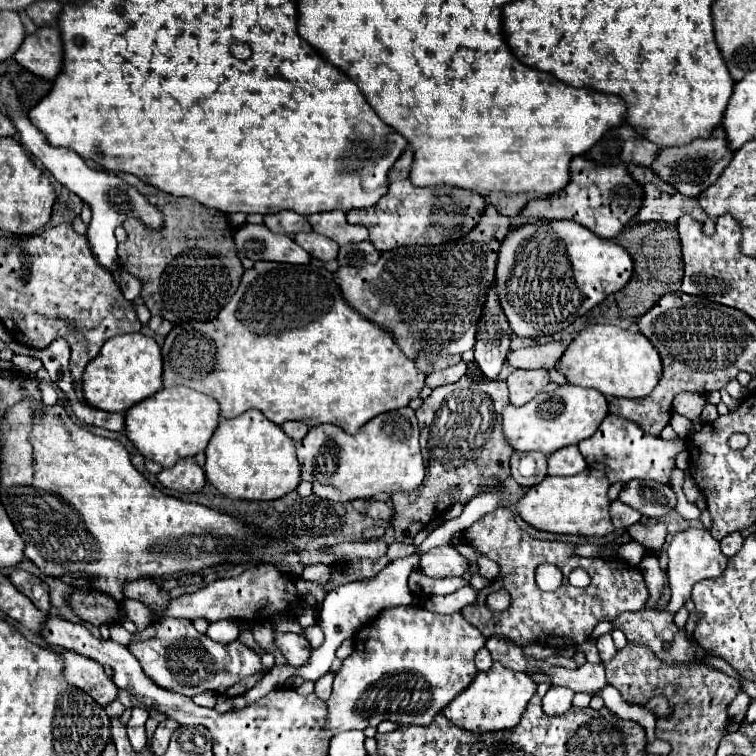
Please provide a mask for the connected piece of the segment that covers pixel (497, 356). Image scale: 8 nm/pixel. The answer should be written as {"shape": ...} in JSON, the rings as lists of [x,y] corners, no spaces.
{"shape":[[[492,290],[492,294],[486,300],[486,308],[482,310],[482,318],[478,322],[474,346],[474,358],[488,380],[498,378],[506,354],[510,350],[510,336],[512,330],[498,304],[496,290]]]}

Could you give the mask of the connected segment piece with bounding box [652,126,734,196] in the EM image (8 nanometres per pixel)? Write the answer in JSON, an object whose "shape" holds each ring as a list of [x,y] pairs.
{"shape":[[[716,126],[710,134],[710,138],[698,138],[686,146],[670,146],[670,148],[662,148],[658,152],[658,160],[652,164],[654,172],[666,180],[668,184],[672,184],[678,192],[682,192],[684,196],[698,196],[702,190],[706,190],[712,182],[718,180],[718,176],[722,174],[722,170],[730,164],[732,160],[732,150],[728,146],[728,138],[726,138],[726,130],[722,126]]]}

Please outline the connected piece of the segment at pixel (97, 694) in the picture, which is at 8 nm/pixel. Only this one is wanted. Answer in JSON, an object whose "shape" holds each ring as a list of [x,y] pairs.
{"shape":[[[62,650],[60,658],[64,662],[64,678],[72,686],[88,692],[98,704],[106,706],[118,694],[116,684],[104,674],[102,664],[94,662],[92,658],[80,656],[76,652]]]}

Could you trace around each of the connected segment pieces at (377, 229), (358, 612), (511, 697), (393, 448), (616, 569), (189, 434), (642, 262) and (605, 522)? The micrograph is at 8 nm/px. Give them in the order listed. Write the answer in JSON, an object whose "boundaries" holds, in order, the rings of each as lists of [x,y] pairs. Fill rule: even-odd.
{"boundaries":[[[[406,150],[390,170],[392,190],[388,192],[388,196],[372,208],[348,212],[350,224],[362,224],[370,230],[370,242],[376,246],[376,250],[384,252],[408,244],[440,244],[452,238],[460,238],[468,230],[472,230],[472,226],[478,222],[486,206],[484,196],[472,190],[462,190],[452,186],[416,188],[408,178],[412,162],[414,162],[414,154],[412,150]],[[394,188],[398,190],[394,192]]],[[[416,552],[412,556],[406,556],[406,558],[390,562],[382,572],[378,572],[368,582],[350,582],[350,584],[342,584],[342,586],[330,590],[326,594],[324,602],[322,602],[320,622],[318,622],[318,626],[322,628],[322,632],[326,636],[326,642],[322,646],[318,646],[318,648],[312,648],[312,654],[310,654],[310,660],[306,662],[306,666],[300,666],[300,668],[296,668],[296,666],[274,666],[272,670],[268,670],[256,686],[252,686],[246,694],[234,698],[234,710],[246,708],[250,702],[260,700],[262,696],[266,696],[274,688],[282,688],[284,682],[290,676],[302,676],[304,680],[312,680],[312,682],[322,678],[330,670],[330,664],[336,658],[336,650],[346,638],[354,638],[354,634],[364,624],[372,622],[378,616],[378,612],[382,612],[384,608],[412,604],[412,594],[410,594],[410,588],[408,588],[408,576],[418,568],[418,560],[420,560],[420,554]]],[[[494,662],[492,670],[478,672],[474,680],[470,682],[468,690],[462,690],[462,694],[458,694],[442,710],[442,714],[458,728],[478,732],[478,734],[490,732],[490,730],[514,728],[520,722],[520,716],[524,714],[524,708],[534,696],[536,688],[538,684],[526,672],[514,672],[514,670],[504,668],[500,662]]],[[[410,406],[378,414],[352,436],[336,424],[310,428],[306,438],[296,446],[298,462],[302,464],[302,480],[312,480],[314,494],[332,502],[366,500],[380,492],[392,494],[398,490],[416,490],[424,480],[418,430],[416,412]]],[[[496,508],[490,514],[484,514],[478,522],[466,528],[460,534],[462,542],[480,552],[482,556],[498,562],[500,574],[490,582],[490,588],[482,588],[478,592],[478,600],[470,606],[464,606],[462,616],[476,626],[486,638],[504,636],[514,640],[520,646],[542,644],[556,650],[564,650],[568,646],[580,646],[588,640],[594,626],[602,620],[616,620],[622,612],[642,610],[646,598],[650,596],[646,590],[646,582],[642,572],[636,566],[630,566],[620,558],[582,558],[576,556],[574,550],[578,544],[558,542],[558,540],[536,540],[522,528],[518,528],[510,508]],[[540,564],[554,564],[562,570],[564,580],[562,586],[554,592],[544,592],[538,588],[534,580],[534,570]],[[576,568],[582,568],[590,574],[592,582],[586,588],[570,586],[568,574]],[[498,588],[506,588],[510,592],[510,606],[506,612],[492,612],[486,608],[486,596],[496,592]]],[[[174,386],[156,392],[154,396],[126,410],[126,434],[144,458],[168,468],[180,458],[204,452],[220,422],[220,406],[214,398],[196,392],[188,386]]],[[[636,222],[636,224],[626,226],[626,230],[622,230],[616,236],[616,242],[622,244],[634,260],[634,274],[632,274],[630,282],[626,284],[626,288],[622,288],[620,292],[614,294],[624,318],[642,316],[664,294],[680,290],[684,266],[682,266],[682,250],[680,250],[680,242],[678,242],[676,224],[664,224],[664,222],[644,222],[642,224],[642,222]]],[[[586,468],[578,476],[546,476],[518,502],[520,516],[534,528],[554,534],[608,536],[616,528],[610,518],[610,482],[602,470]]]]}

